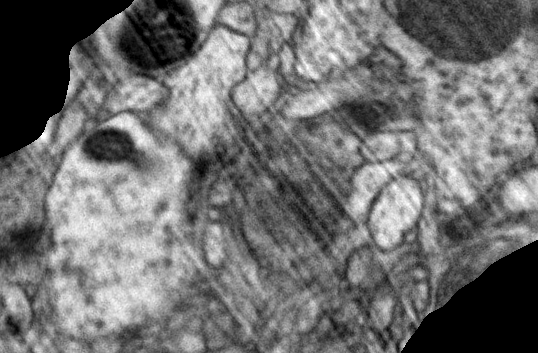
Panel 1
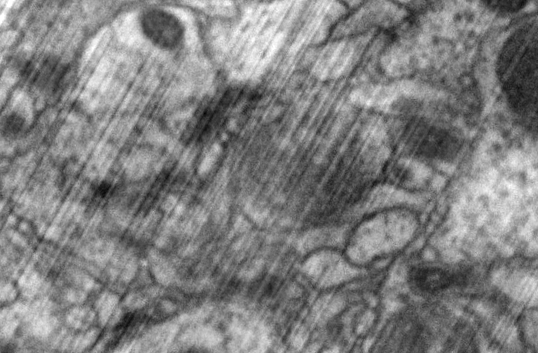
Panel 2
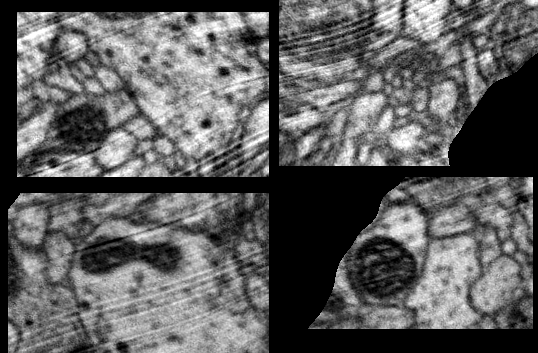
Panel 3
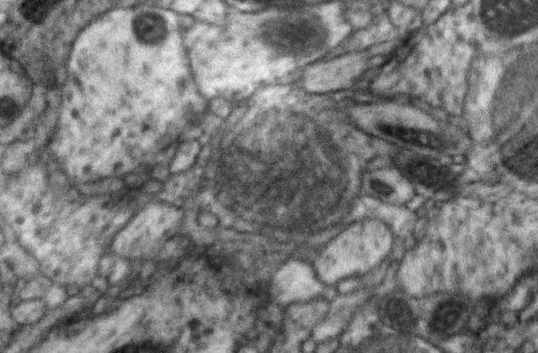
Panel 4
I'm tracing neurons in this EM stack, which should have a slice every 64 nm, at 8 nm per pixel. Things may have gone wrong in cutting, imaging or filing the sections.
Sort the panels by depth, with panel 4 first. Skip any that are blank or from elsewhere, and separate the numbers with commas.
4, 2, 1, 3

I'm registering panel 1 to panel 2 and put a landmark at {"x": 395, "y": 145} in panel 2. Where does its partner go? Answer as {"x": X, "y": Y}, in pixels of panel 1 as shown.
{"x": 354, "y": 129}

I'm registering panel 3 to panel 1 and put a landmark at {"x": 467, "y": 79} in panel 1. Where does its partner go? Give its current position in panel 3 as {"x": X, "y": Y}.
{"x": 158, "y": 31}

